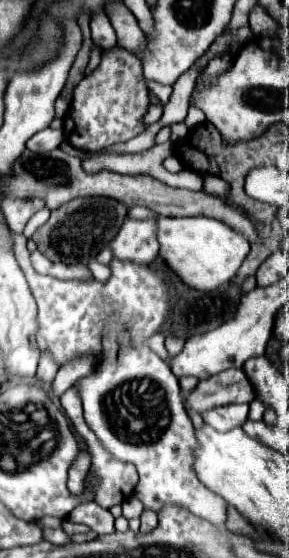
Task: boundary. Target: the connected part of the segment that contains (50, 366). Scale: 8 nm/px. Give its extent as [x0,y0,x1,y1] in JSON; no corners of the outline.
[36,352,58,386]

